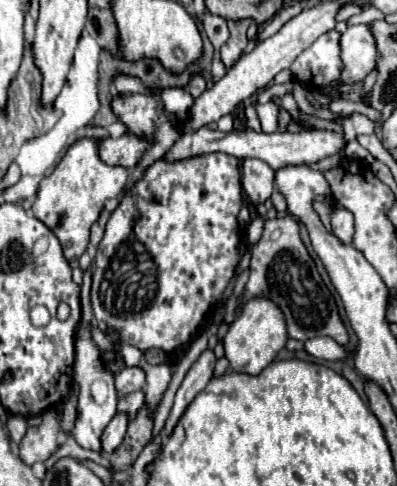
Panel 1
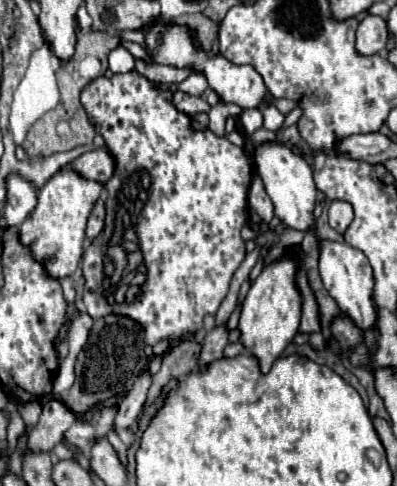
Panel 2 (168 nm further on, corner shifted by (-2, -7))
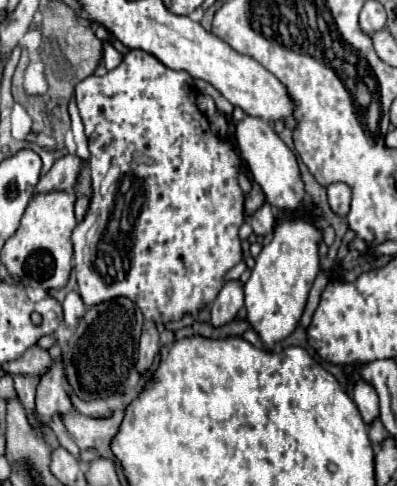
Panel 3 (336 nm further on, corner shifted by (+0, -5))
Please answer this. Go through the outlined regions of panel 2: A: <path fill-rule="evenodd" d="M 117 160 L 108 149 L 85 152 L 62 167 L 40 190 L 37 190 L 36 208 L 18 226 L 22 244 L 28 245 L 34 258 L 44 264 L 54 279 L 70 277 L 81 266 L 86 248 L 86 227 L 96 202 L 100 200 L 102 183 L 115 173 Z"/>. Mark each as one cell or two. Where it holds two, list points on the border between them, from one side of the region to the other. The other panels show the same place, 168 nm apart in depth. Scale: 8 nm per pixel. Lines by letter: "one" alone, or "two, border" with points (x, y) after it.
A: two, border (70, 166), (83, 176), (98, 180), (101, 183)

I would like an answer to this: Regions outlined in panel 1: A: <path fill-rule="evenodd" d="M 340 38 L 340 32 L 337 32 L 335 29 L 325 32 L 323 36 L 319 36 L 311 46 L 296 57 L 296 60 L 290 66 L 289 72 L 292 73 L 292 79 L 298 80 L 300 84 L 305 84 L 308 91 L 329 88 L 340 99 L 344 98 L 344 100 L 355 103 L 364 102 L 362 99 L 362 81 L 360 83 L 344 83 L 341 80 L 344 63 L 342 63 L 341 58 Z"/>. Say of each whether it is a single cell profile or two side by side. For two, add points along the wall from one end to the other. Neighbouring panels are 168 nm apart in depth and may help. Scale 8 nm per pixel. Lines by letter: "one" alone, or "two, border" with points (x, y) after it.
A: one

